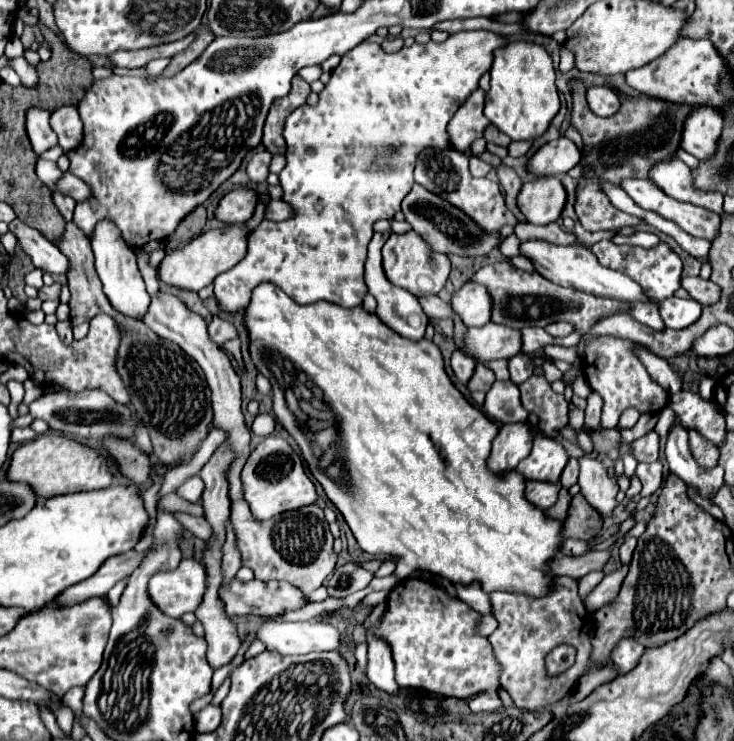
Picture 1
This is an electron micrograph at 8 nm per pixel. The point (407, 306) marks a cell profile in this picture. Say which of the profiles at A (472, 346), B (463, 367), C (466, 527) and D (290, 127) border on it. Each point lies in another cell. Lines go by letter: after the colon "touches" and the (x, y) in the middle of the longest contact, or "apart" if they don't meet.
A: apart
B: apart
C: touches (395, 330)
D: touches (365, 262)

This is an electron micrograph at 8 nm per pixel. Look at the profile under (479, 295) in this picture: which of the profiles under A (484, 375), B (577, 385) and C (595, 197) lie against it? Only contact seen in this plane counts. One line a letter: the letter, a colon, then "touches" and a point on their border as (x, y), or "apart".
A: apart
B: apart
C: apart

